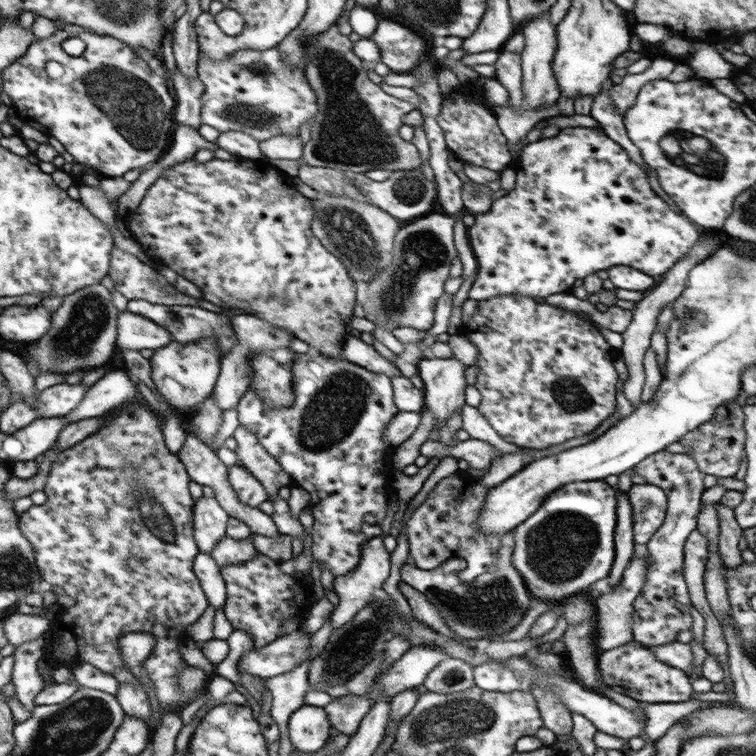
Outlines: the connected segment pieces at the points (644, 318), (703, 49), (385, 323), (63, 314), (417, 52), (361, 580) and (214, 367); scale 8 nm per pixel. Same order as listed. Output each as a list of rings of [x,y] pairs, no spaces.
[[[706,230],[703,237],[699,237],[694,243],[691,251],[682,260],[676,262],[666,274],[663,274],[663,276],[657,280],[656,285],[650,289],[645,298],[636,303],[637,308],[632,310],[633,319],[628,325],[628,328],[622,333],[624,346],[622,346],[620,351],[620,357],[624,359],[624,362],[628,367],[628,373],[630,373],[628,374],[628,380],[624,383],[624,397],[632,403],[634,409],[640,407],[640,404],[642,404],[641,393],[645,382],[645,372],[644,366],[642,366],[642,360],[644,359],[644,353],[650,348],[651,337],[656,329],[660,310],[669,303],[671,304],[674,302],[682,294],[682,291],[687,285],[687,278],[692,267],[696,266],[696,263],[702,262],[704,259],[710,257],[721,245],[722,240],[714,234],[714,230]]]
[[[693,41],[693,52],[686,65],[692,68],[697,78],[732,79],[737,74],[737,67],[726,61],[709,42]]]
[[[430,212],[418,217],[414,224],[402,224],[406,228],[399,229],[394,237],[392,251],[393,261],[390,270],[380,271],[375,274],[366,286],[366,301],[362,304],[364,318],[372,320],[378,327],[392,330],[401,326],[428,331],[435,322],[435,308],[437,300],[444,292],[444,282],[449,277],[452,261],[457,257],[454,247],[454,222],[455,216]]]
[[[101,283],[84,287],[65,296],[62,305],[51,314],[50,333],[33,342],[27,342],[26,346],[22,346],[18,350],[17,355],[22,358],[29,374],[34,378],[41,374],[66,376],[68,373],[74,374],[78,371],[90,371],[97,367],[104,367],[111,360],[118,344],[116,340],[116,316],[119,316],[118,310],[112,304],[112,294],[108,288]]]
[[[379,16],[376,30],[369,36],[380,49],[380,62],[395,73],[410,73],[426,56],[426,42],[412,29],[393,18]]]
[[[382,535],[367,540],[363,544],[358,566],[352,572],[334,579],[333,587],[340,600],[330,618],[334,629],[342,628],[344,624],[351,622],[356,617],[356,614],[368,604],[372,596],[378,593],[378,589],[382,588],[383,582],[386,580],[391,569],[390,553],[386,551],[382,541]]]
[[[212,337],[196,343],[172,341],[168,346],[154,351],[154,355],[149,359],[152,365],[150,377],[156,389],[172,408],[181,415],[189,417],[200,403],[204,403],[210,394],[213,394],[220,376],[221,360],[220,343]]]

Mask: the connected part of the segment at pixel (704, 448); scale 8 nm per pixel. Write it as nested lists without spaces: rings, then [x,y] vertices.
[[[732,400],[719,406],[712,420],[686,433],[679,442],[690,448],[689,455],[696,461],[700,473],[720,479],[734,477],[738,473],[745,452],[745,440],[744,412],[740,404]]]

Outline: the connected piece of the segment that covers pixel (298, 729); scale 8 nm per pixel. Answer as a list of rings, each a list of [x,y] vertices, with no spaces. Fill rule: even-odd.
[[[302,705],[292,713],[287,727],[292,746],[302,752],[318,752],[331,737],[331,722],[318,706]]]

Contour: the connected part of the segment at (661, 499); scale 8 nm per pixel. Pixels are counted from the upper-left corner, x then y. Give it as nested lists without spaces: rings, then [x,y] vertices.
[[[633,484],[628,493],[632,505],[633,539],[642,548],[662,526],[667,496],[658,486]]]

